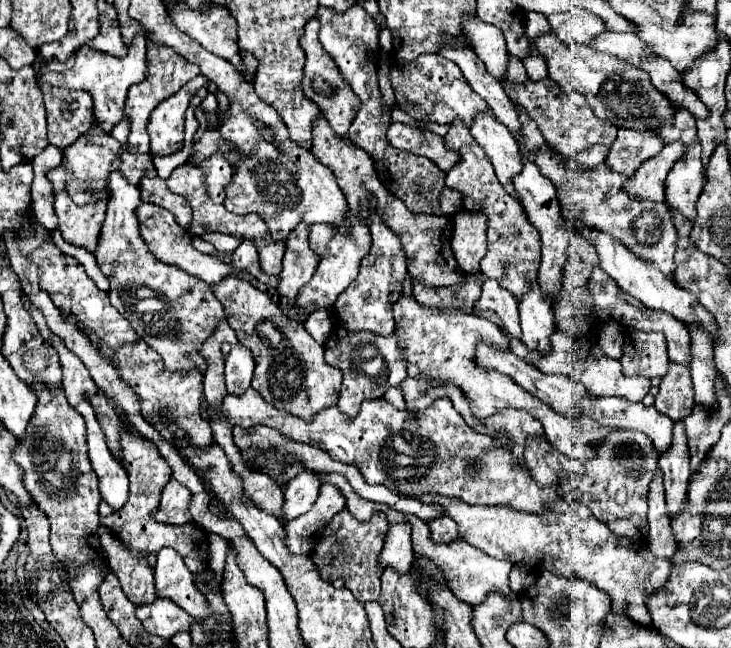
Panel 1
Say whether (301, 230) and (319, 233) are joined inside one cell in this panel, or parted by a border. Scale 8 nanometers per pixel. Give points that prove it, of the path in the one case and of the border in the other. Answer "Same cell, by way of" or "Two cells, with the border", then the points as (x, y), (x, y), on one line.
Two cells, with the border (294, 302), (300, 288), (303, 288), (314, 276), (318, 262), (320, 262), (320, 257), (311, 249), (308, 242), (309, 227)

